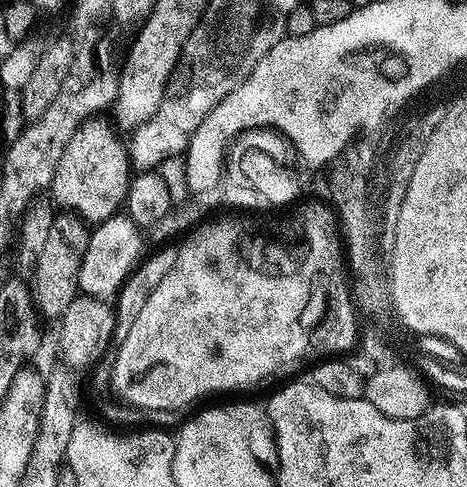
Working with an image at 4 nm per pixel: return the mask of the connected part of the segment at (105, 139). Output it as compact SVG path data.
M105 117L84 120L69 137L69 145L65 145L61 161L57 161L57 169L49 186L58 206L65 206L62 208L70 209L89 223L108 219L120 210L126 202L128 185L133 178L128 144L119 140L120 132L113 126L110 118L101 118Z

